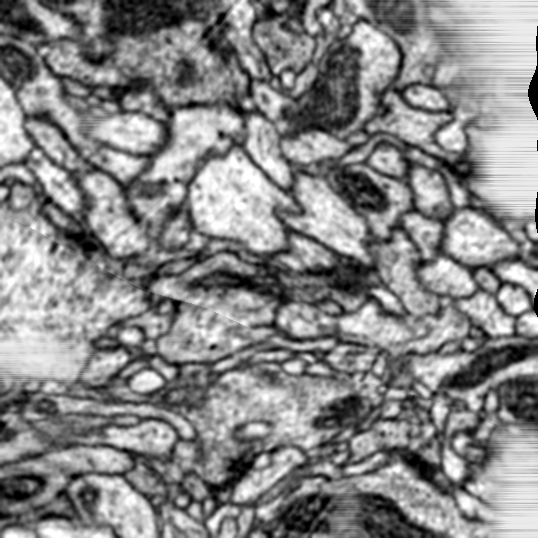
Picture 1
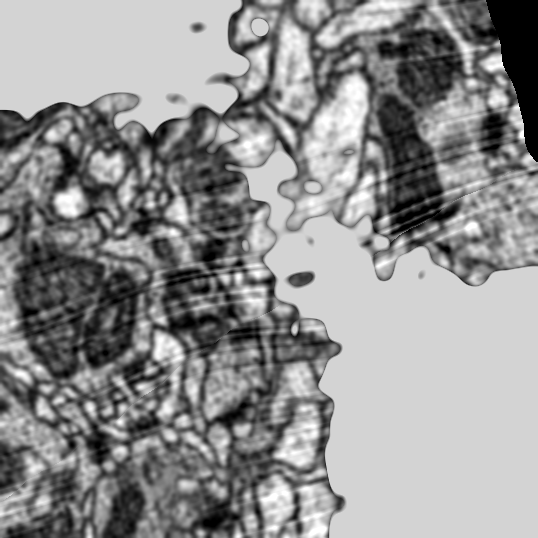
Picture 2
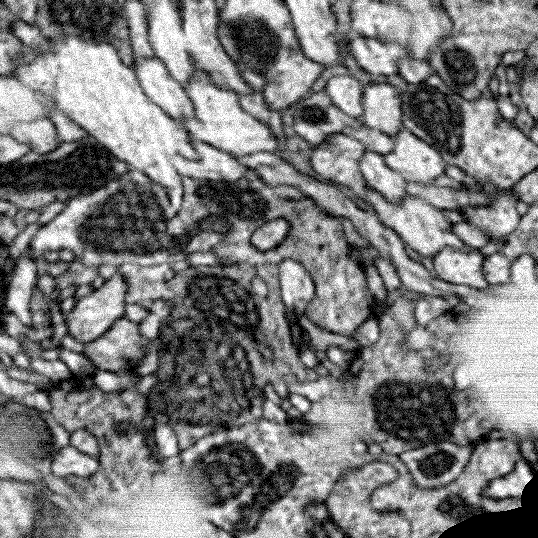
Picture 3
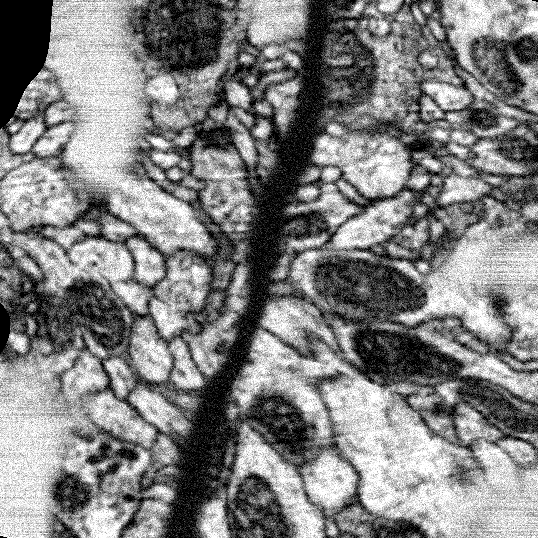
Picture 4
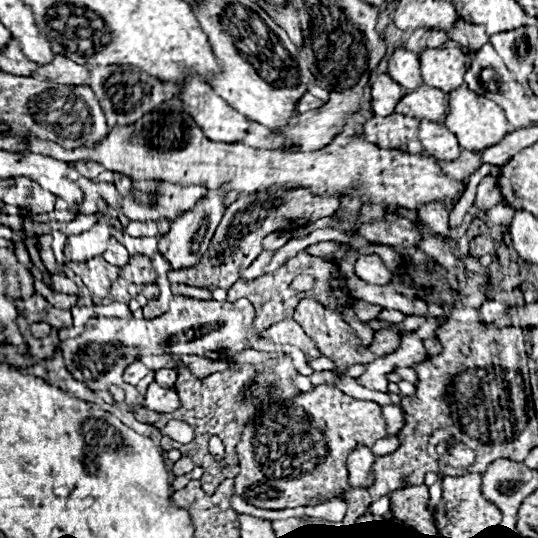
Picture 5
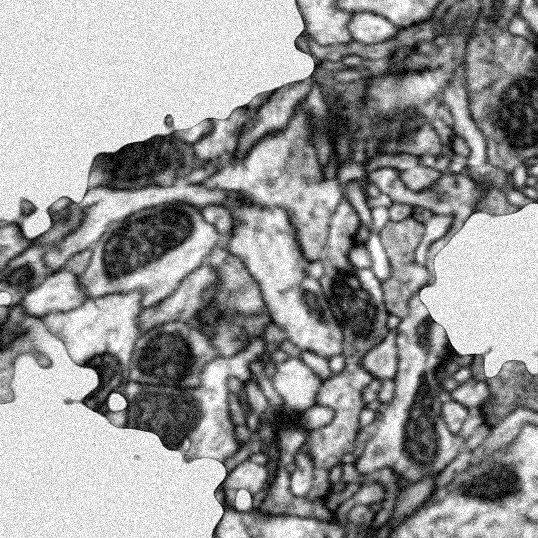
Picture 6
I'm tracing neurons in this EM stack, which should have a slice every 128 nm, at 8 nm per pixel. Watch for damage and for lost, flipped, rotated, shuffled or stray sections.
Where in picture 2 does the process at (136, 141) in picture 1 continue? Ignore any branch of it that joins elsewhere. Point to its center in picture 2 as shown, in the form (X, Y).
(294, 92)

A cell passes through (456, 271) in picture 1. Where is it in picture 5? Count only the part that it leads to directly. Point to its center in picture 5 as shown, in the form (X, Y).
(436, 139)

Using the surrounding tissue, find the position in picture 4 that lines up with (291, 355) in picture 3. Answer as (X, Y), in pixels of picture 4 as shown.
(285, 104)

